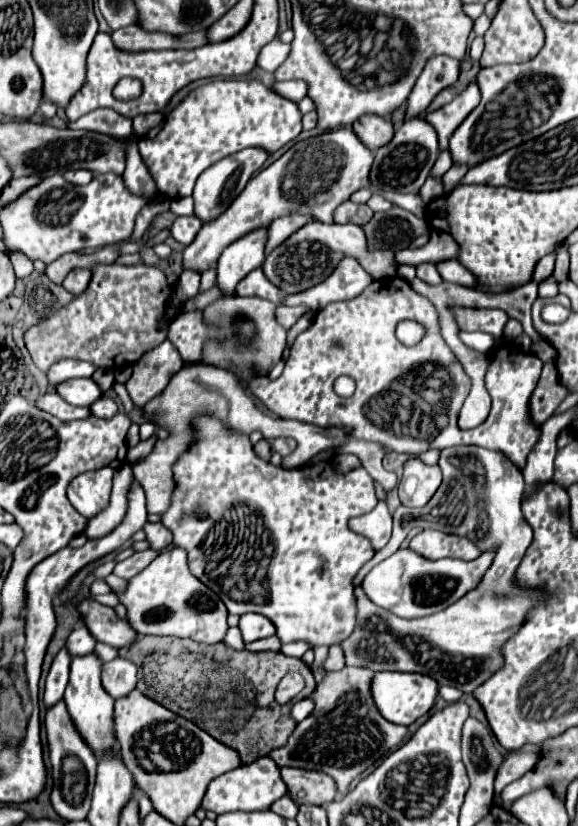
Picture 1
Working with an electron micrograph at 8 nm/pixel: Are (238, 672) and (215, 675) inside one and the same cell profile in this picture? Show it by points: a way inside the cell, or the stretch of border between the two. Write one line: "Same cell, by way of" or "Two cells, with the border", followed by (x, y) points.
Same cell, by way of (227, 677)

